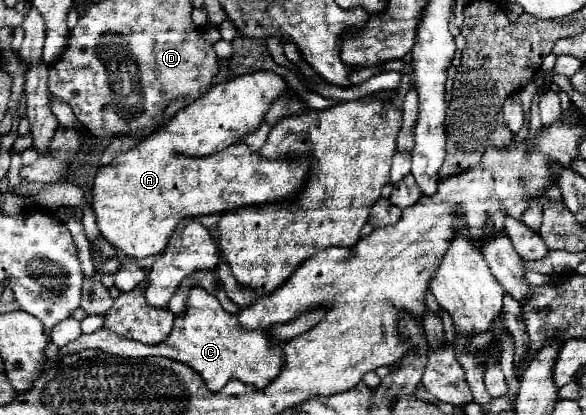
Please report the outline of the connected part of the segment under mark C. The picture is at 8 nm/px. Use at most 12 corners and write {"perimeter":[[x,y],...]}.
{"perimeter":[[199,286],[159,346],[207,388],[231,378],[263,388],[283,366],[281,346]]}

